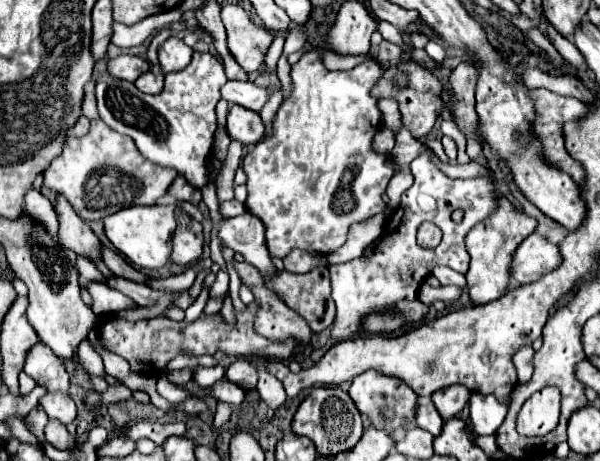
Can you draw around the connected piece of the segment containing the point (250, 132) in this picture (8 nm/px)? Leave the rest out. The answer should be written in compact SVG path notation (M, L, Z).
M238 105L230 109L226 129L228 129L230 139L240 141L244 147L256 145L264 135L264 125L262 125L260 115L256 111L250 111Z

